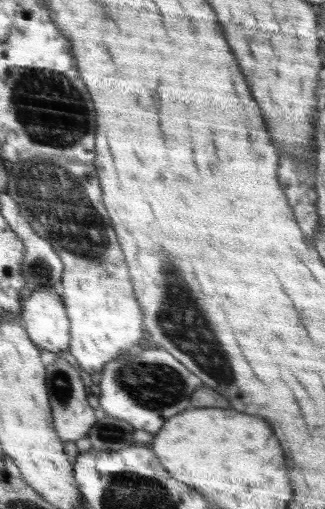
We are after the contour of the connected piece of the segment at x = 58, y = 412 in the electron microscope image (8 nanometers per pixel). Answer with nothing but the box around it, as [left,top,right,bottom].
[42,354,100,443]

